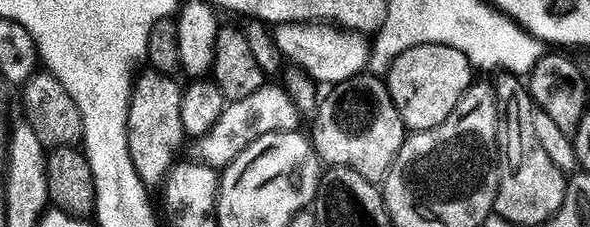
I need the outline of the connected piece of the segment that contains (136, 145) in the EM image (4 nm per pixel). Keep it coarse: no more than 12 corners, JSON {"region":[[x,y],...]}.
{"region":[[146,75],[130,102],[130,152],[161,188],[188,139],[183,88]]}

